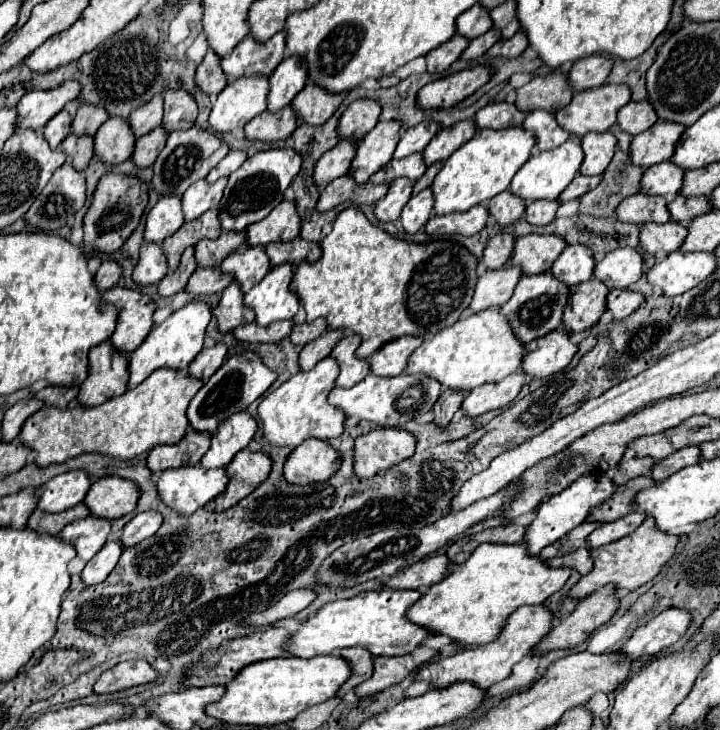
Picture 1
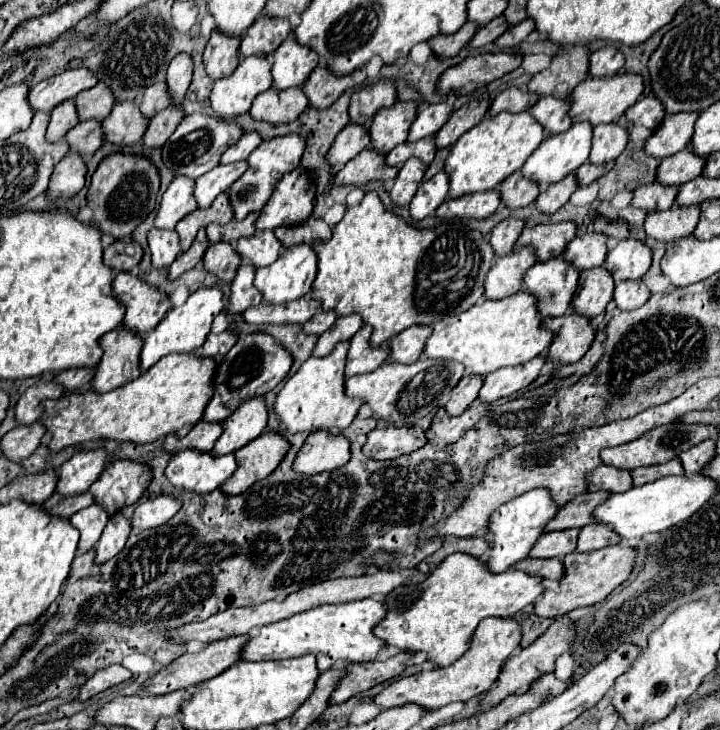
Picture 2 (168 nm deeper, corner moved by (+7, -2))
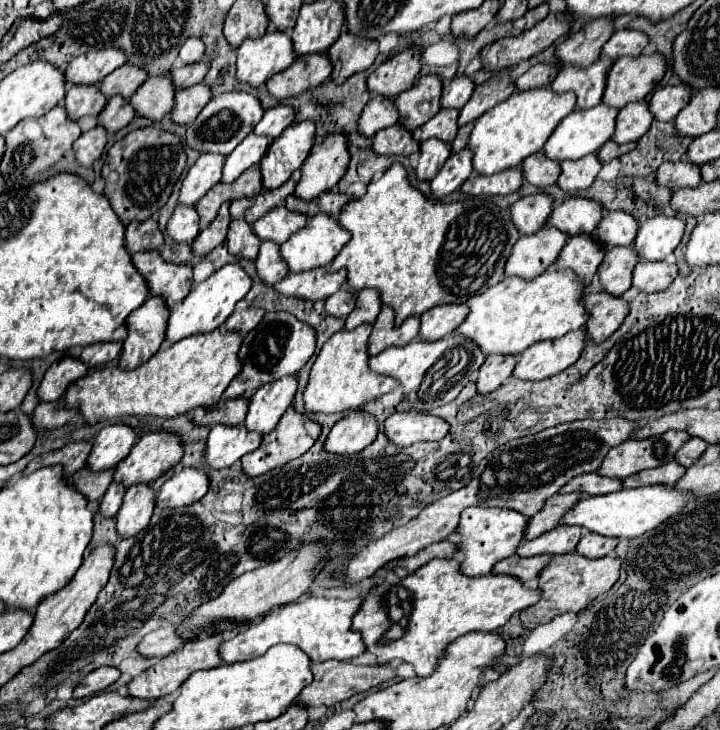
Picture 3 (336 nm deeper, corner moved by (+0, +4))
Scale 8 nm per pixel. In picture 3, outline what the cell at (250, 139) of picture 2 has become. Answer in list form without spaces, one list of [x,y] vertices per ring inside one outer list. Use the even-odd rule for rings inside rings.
[[[278,105],[278,107],[272,107],[268,111],[264,111],[264,117],[260,119],[260,123],[254,127],[252,133],[256,135],[264,135],[264,137],[278,137],[288,125],[294,123],[294,109],[288,107],[288,105]]]

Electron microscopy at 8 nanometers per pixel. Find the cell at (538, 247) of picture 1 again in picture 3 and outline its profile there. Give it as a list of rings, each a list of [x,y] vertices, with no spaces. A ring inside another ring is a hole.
[[[570,197],[552,211],[552,217],[548,217],[546,225],[558,227],[568,237],[594,233],[598,221],[602,219],[602,211],[602,205],[592,199]]]

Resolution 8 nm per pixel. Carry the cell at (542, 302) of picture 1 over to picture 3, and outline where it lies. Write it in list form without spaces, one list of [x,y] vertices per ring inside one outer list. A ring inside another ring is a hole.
[[[592,235],[570,237],[568,243],[562,247],[558,259],[552,263],[552,269],[574,271],[578,275],[582,287],[586,287],[586,285],[590,285],[598,265],[602,263],[602,257],[604,257],[604,249]]]

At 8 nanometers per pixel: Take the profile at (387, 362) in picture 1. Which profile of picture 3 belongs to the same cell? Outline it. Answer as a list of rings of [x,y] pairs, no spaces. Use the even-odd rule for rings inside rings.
[[[438,305],[420,317],[418,339],[436,341],[450,335],[466,317],[466,305]]]

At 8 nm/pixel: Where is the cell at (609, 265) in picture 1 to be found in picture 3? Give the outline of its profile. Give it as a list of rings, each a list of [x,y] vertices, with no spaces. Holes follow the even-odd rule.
[[[656,215],[640,223],[636,239],[632,243],[640,261],[662,261],[680,243],[684,233],[684,221],[678,217]]]

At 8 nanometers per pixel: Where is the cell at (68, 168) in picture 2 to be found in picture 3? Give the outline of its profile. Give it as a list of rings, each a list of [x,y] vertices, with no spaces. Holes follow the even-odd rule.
[[[94,127],[94,129],[82,133],[82,135],[76,139],[74,147],[72,147],[76,163],[82,165],[82,167],[92,167],[94,161],[100,159],[106,141],[108,141],[108,139],[106,139],[106,131],[104,131],[102,127]]]

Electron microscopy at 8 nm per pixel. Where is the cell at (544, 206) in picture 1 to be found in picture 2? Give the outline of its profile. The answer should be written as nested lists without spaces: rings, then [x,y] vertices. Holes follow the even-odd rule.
[[[569,173],[567,177],[563,177],[561,181],[557,183],[551,183],[547,189],[541,191],[541,195],[537,197],[535,205],[541,213],[553,213],[557,211],[559,207],[563,207],[569,197],[573,195],[573,191],[577,189],[577,179],[575,179],[575,173]]]

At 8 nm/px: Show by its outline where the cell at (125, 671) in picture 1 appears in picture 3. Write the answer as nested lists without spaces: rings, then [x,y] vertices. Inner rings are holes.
[[[98,667],[94,671],[90,671],[74,689],[74,697],[82,699],[82,697],[90,697],[96,695],[100,691],[104,691],[106,687],[110,687],[116,679],[120,677],[120,669],[118,667]]]

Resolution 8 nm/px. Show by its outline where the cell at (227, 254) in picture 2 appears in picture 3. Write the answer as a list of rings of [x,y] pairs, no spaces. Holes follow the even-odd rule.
[[[242,219],[232,221],[232,225],[228,227],[226,239],[228,239],[228,253],[230,255],[238,255],[238,257],[244,257],[250,261],[256,259],[258,249],[260,249],[260,241],[252,233],[252,225],[248,225]]]

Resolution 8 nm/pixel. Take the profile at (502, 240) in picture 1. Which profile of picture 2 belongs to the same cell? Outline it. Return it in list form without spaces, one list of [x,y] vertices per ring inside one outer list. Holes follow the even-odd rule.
[[[503,219],[493,231],[491,231],[491,245],[495,249],[495,255],[507,255],[513,251],[517,237],[521,235],[525,227],[525,219]]]

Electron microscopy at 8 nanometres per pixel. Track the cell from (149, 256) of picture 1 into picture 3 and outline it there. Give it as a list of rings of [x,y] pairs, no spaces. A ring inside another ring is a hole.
[[[178,205],[166,223],[166,231],[174,243],[192,243],[200,231],[196,209]]]

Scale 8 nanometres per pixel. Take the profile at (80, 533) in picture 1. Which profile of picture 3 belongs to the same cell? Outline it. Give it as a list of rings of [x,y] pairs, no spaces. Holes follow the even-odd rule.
[[[112,483],[112,485],[108,487],[108,491],[104,493],[104,497],[100,499],[98,513],[100,513],[102,517],[108,517],[108,519],[112,519],[112,517],[118,513],[120,505],[122,505],[122,497],[124,497],[124,493],[126,493],[124,485]]]

